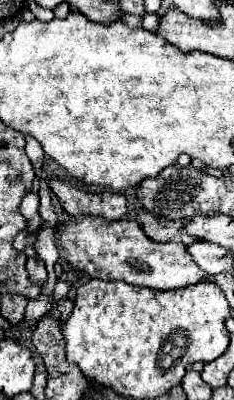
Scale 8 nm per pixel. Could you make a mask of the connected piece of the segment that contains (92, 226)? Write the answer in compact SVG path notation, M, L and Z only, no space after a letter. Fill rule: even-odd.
M72 217L70 223L60 225L58 233L58 245L62 247L70 269L76 269L86 277L124 281L158 291L174 291L202 281L214 281L214 275L206 275L206 271L202 271L194 259L190 259L184 243L156 243L146 237L134 219L104 221L100 217Z

